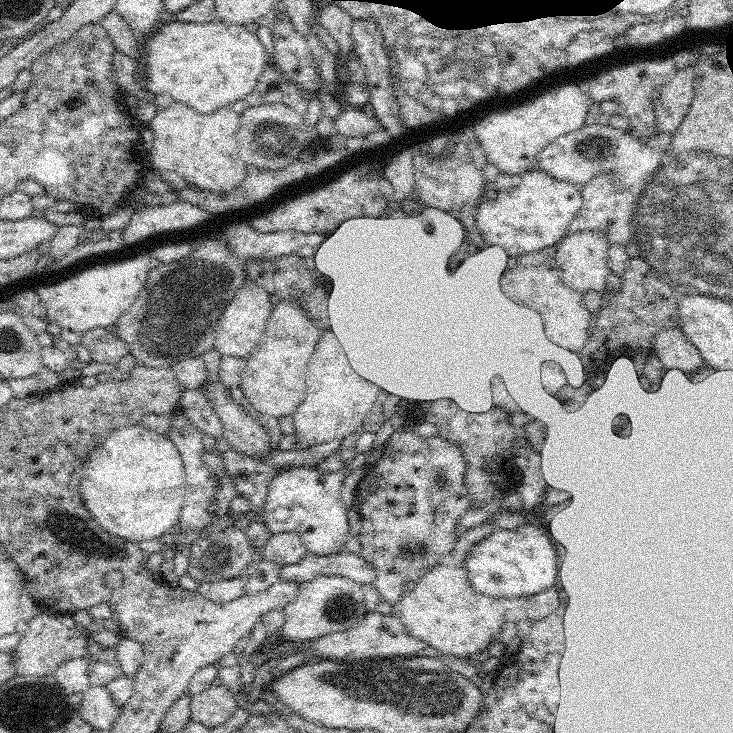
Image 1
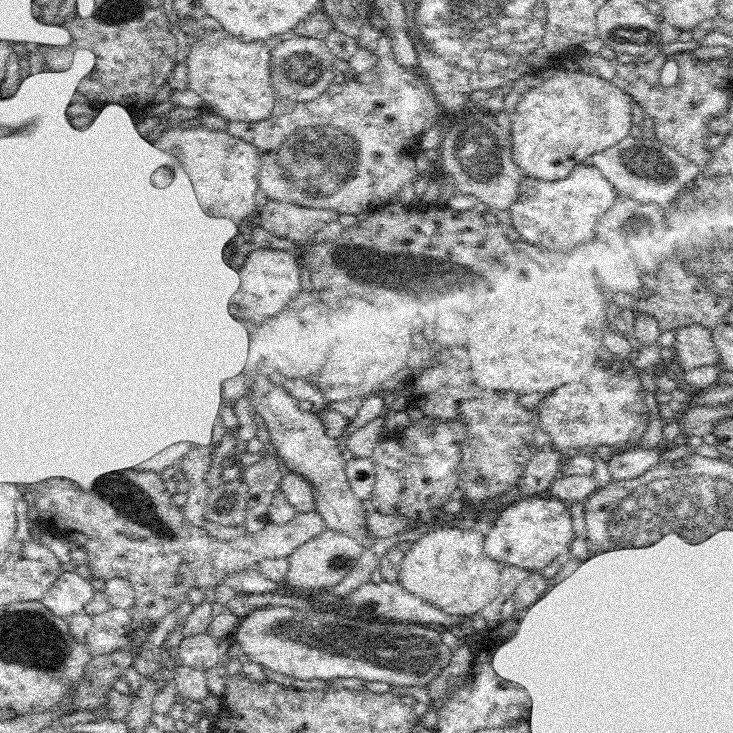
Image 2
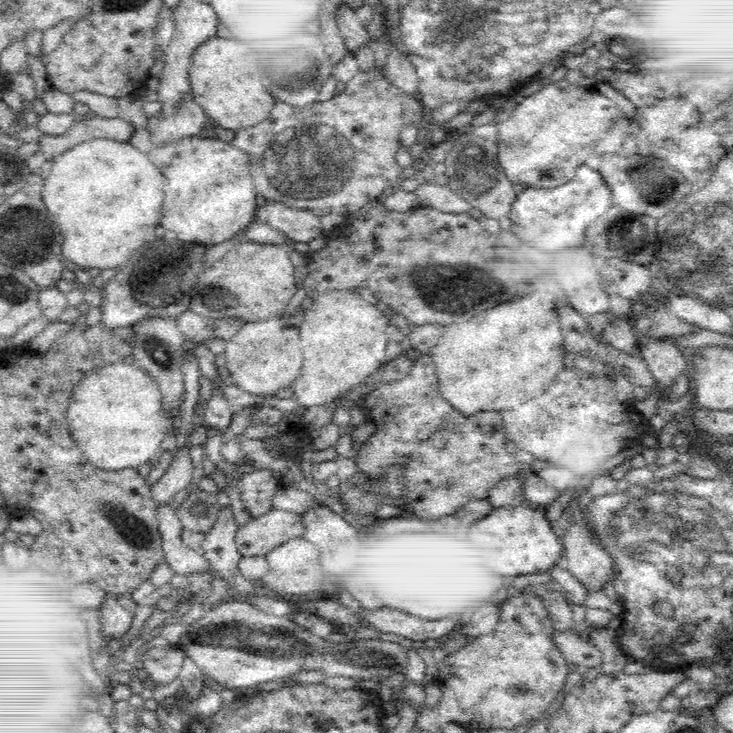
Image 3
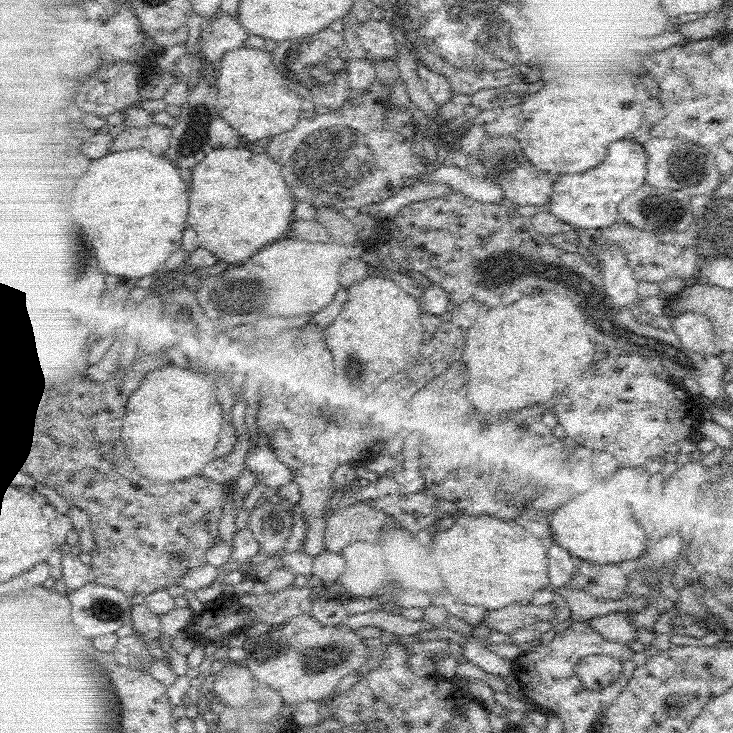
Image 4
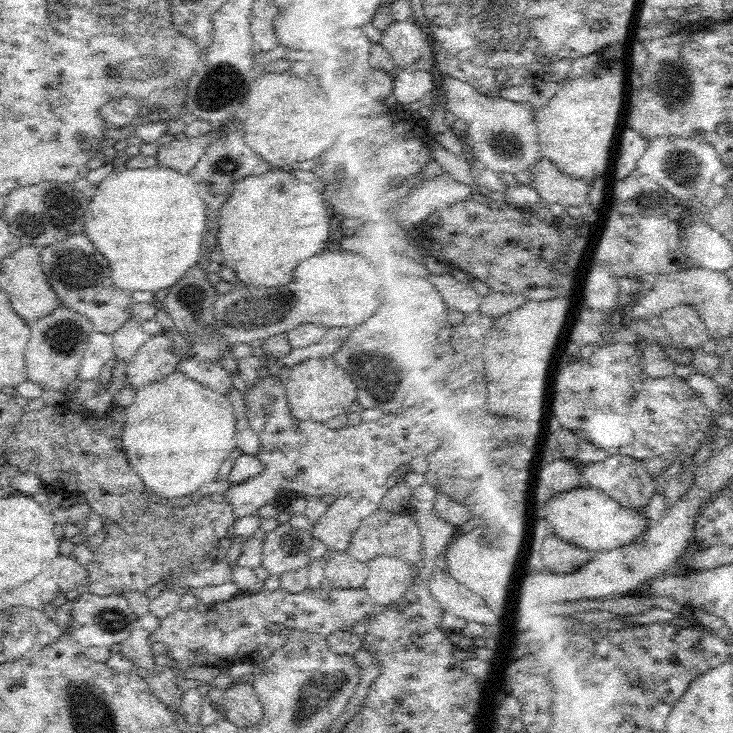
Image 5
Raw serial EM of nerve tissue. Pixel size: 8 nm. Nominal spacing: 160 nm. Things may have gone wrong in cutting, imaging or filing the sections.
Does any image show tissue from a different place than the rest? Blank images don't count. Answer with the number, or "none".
none

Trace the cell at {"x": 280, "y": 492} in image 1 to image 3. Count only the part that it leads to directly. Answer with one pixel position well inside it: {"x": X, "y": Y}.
{"x": 341, "y": 545}

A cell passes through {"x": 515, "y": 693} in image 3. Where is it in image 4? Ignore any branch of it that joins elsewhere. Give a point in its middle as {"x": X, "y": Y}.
{"x": 548, "y": 677}

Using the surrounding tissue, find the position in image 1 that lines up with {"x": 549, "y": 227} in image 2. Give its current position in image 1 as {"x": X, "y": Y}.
{"x": 525, "y": 234}

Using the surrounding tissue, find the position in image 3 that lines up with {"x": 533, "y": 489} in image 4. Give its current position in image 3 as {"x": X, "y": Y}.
{"x": 471, "y": 504}

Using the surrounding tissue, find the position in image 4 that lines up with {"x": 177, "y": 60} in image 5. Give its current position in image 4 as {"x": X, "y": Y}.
{"x": 156, "y": 46}

